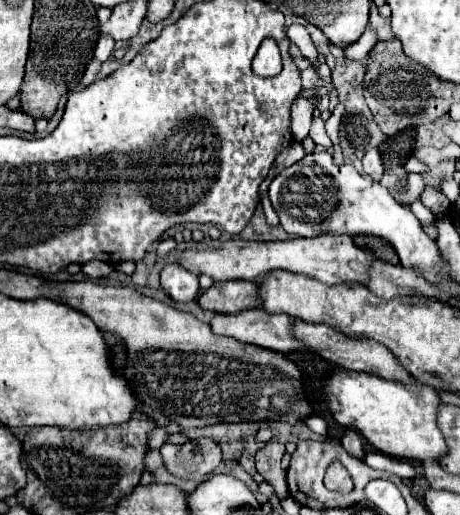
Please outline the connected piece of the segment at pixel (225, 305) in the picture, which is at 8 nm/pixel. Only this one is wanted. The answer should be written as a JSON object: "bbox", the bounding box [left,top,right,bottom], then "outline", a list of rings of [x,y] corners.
{"bbox":[198,281,260,313],"outline":[[[226,281],[226,283],[214,283],[210,289],[206,289],[198,303],[206,311],[218,311],[218,313],[238,313],[246,307],[260,305],[260,293],[258,285],[254,281]]]}

